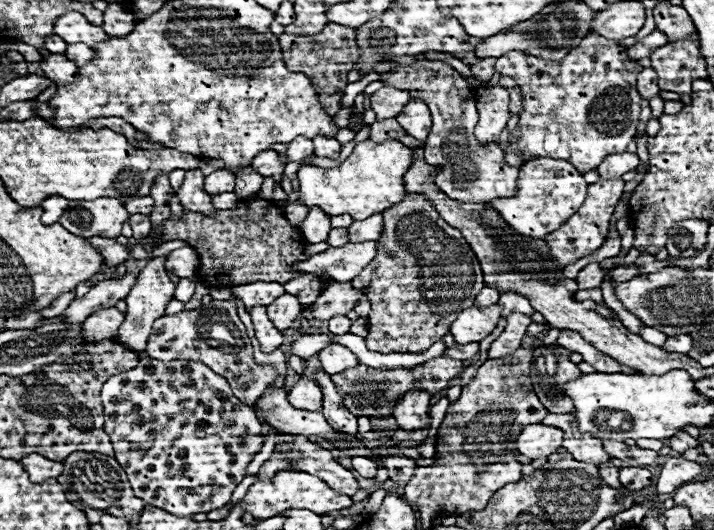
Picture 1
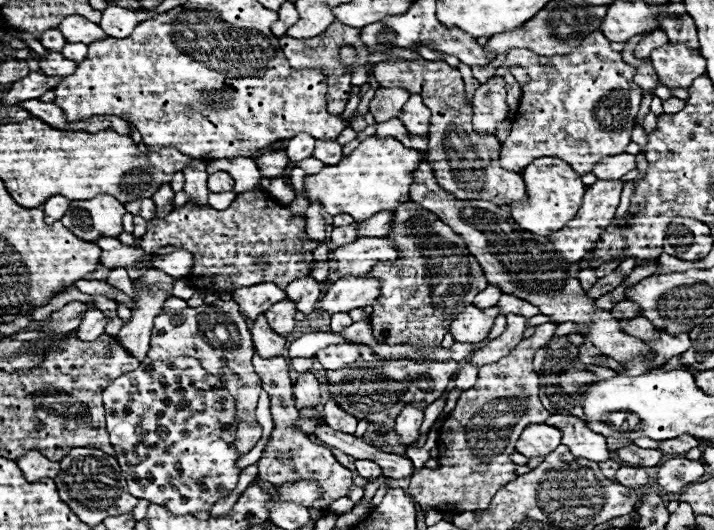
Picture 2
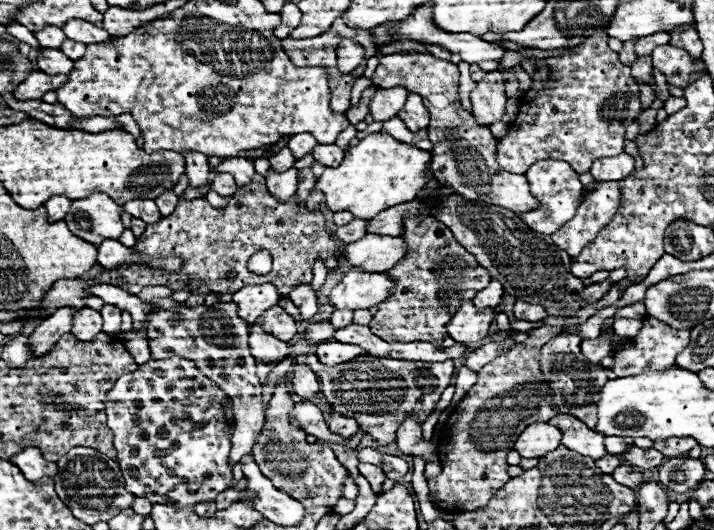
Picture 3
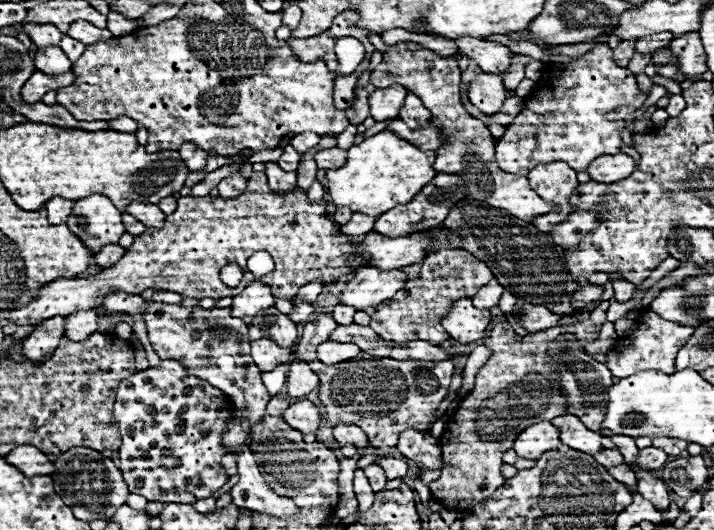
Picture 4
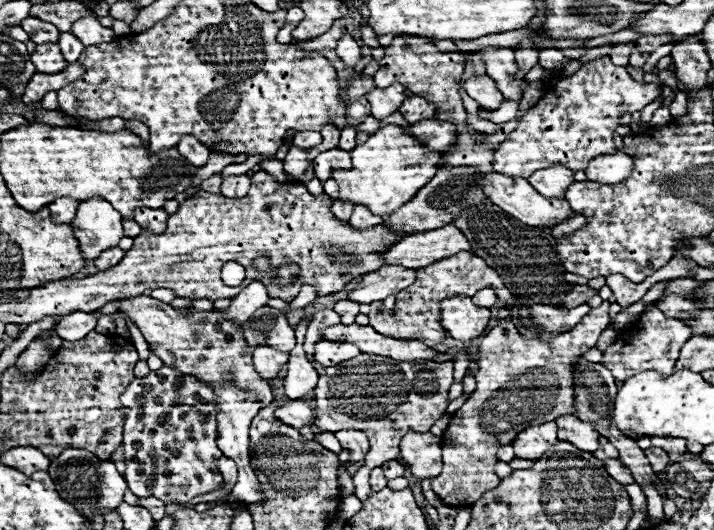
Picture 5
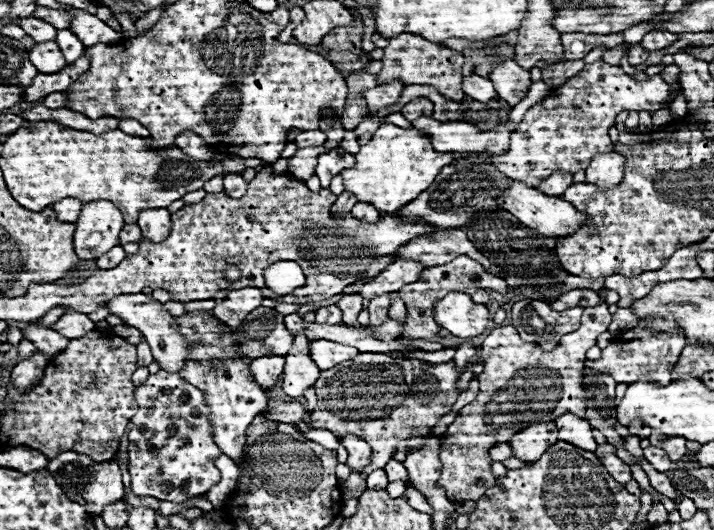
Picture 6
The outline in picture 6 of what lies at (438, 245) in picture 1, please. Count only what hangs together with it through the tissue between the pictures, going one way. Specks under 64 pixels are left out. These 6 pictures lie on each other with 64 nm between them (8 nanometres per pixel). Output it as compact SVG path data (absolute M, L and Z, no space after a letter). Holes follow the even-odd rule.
M458 256L448 264L442 266L432 266L422 270L420 280L414 284L404 286L404 290L398 292L398 296L404 300L406 304L406 318L402 322L402 334L400 338L408 338L408 340L428 340L428 342L438 342L440 340L440 326L434 322L434 304L444 298L448 292L464 292L468 296L472 296L476 290L486 288L486 290L494 290L498 294L506 294L508 286L504 282L504 278L490 274L488 270L484 270L484 266L468 256ZM383 294L372 299L368 306L370 315L370 325L380 326L388 320L388 311L390 307L390 300L388 294Z

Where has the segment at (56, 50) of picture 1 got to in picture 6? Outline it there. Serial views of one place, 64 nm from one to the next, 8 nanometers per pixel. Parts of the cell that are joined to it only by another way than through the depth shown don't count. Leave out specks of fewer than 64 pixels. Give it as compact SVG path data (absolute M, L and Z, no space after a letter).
M34 16L28 18L20 18L18 26L30 36L34 38L34 42L48 42L48 40L56 40L56 28L44 20L38 20Z

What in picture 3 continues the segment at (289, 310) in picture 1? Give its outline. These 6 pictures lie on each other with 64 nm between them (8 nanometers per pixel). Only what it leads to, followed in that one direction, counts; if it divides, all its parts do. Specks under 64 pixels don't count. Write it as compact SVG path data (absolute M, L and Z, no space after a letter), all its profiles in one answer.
M282 306L268 308L260 316L260 322L262 322L264 330L268 330L268 334L276 334L276 338L280 338L284 342L292 340L296 334L296 322Z

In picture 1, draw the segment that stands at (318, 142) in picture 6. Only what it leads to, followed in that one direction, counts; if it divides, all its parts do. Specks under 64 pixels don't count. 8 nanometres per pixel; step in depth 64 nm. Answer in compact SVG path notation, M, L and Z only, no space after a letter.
M294 138L288 144L288 160L304 160L314 154L314 144L310 138Z

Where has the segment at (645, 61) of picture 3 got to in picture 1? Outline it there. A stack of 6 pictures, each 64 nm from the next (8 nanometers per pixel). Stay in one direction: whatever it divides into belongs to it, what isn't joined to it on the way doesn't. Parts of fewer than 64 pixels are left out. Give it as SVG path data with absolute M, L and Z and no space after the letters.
M644 68L638 74L638 92L644 100L652 100L654 96L660 94L660 88L656 82L656 72L652 68Z

